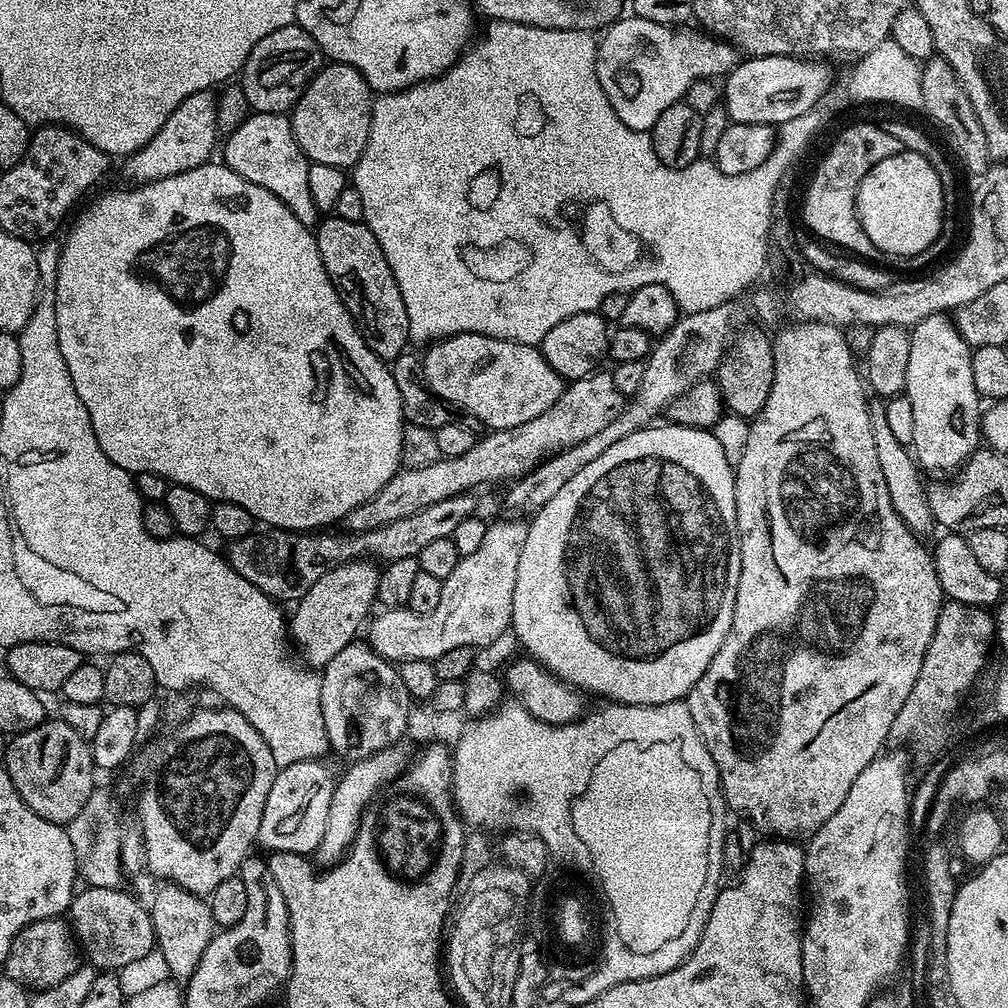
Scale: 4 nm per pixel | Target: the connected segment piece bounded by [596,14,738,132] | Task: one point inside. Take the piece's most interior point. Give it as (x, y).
(656, 63)

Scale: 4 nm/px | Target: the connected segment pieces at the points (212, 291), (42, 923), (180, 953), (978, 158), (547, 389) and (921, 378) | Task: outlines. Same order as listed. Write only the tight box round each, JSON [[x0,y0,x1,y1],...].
[[54,162,406,532],[2,917,80,990],[150,882,218,982],[920,58,990,177],[422,332,566,430],[906,314,982,473]]

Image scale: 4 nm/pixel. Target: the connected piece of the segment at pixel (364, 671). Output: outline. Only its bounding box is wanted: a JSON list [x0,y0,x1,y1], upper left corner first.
[320,642,410,762]

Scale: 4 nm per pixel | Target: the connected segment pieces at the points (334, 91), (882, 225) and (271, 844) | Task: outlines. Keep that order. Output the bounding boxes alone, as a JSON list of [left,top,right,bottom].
[[290,63,373,170],[856,150,944,258],[256,759,337,853]]

